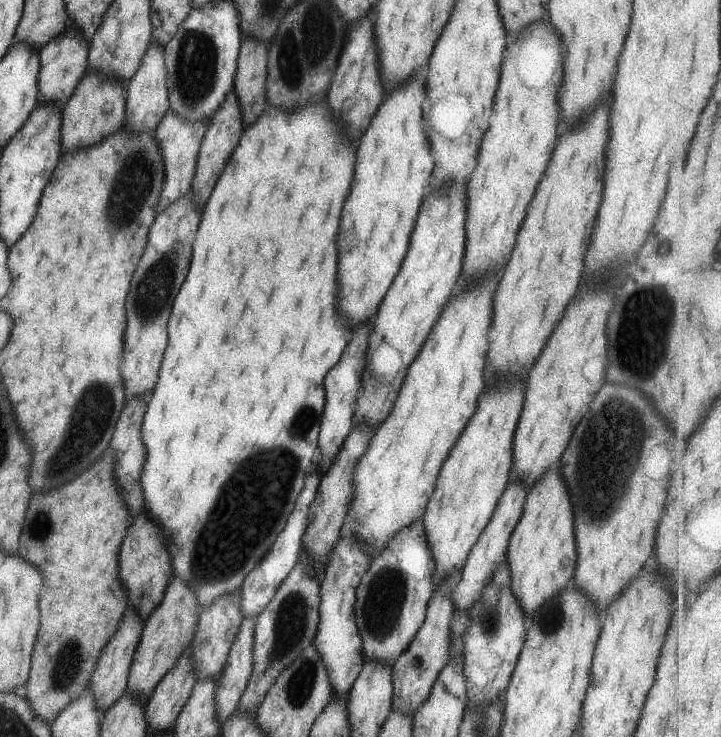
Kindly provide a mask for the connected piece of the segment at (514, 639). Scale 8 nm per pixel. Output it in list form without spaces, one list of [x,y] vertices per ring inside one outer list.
[[[505,561],[496,568],[481,591],[480,598],[472,604],[468,619],[468,628],[461,635],[462,673],[467,687],[466,706],[484,707],[495,703],[506,689],[525,640],[526,623],[523,612],[510,591],[510,572]]]

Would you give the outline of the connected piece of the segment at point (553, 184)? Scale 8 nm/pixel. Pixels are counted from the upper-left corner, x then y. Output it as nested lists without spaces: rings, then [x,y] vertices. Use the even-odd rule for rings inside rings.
[[[609,102],[601,104],[589,120],[565,132],[537,184],[517,242],[493,294],[492,317],[486,332],[485,384],[523,372],[541,354],[551,328],[561,318],[569,298],[577,290],[583,270],[583,254],[589,244],[593,216],[601,200],[605,168],[605,136],[609,128]]]

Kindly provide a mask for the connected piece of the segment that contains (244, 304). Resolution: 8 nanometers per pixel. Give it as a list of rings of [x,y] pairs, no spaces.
[[[266,100],[266,106],[264,112],[259,115],[257,120],[254,120],[253,124],[249,127],[243,128],[238,140],[237,146],[232,150],[229,155],[225,166],[223,167],[222,173],[218,176],[217,184],[203,208],[203,214],[201,214],[201,222],[199,222],[199,228],[195,232],[195,240],[193,240],[193,254],[191,254],[191,262],[189,262],[189,272],[185,276],[185,282],[181,284],[177,296],[175,296],[175,302],[173,302],[173,308],[171,308],[171,316],[168,316],[169,322],[166,324],[166,331],[169,334],[169,340],[167,340],[167,348],[163,351],[161,360],[161,366],[159,366],[159,378],[157,378],[157,384],[151,392],[151,398],[147,398],[145,405],[145,412],[142,416],[142,423],[140,426],[141,440],[145,444],[145,450],[147,450],[147,456],[145,456],[145,464],[140,472],[138,482],[140,483],[141,492],[143,492],[142,499],[144,500],[144,510],[146,516],[150,521],[153,521],[165,534],[165,544],[170,556],[170,567],[172,570],[172,576],[181,580],[185,586],[193,593],[196,600],[196,605],[201,610],[206,609],[216,598],[221,595],[227,595],[230,592],[236,590],[240,586],[245,575],[261,560],[261,557],[269,550],[272,542],[276,539],[277,534],[281,532],[281,529],[285,526],[287,517],[293,510],[297,495],[301,492],[304,485],[304,478],[312,472],[311,466],[313,466],[313,460],[316,458],[316,451],[318,448],[318,430],[320,427],[321,413],[324,407],[324,386],[323,378],[325,378],[325,372],[333,366],[340,359],[341,353],[348,343],[348,338],[345,338],[347,334],[347,328],[345,328],[345,322],[339,318],[337,310],[335,310],[335,266],[337,266],[337,250],[335,250],[335,234],[337,234],[337,226],[339,226],[339,212],[341,212],[341,204],[349,192],[349,184],[351,184],[351,174],[353,174],[353,164],[355,164],[355,158],[353,158],[353,146],[345,140],[345,136],[341,136],[339,132],[335,132],[335,120],[327,118],[323,112],[327,112],[325,106],[321,104],[309,104],[305,108],[299,108],[295,112],[299,112],[299,116],[271,116],[275,112],[281,112],[275,107],[271,107],[270,103]]]

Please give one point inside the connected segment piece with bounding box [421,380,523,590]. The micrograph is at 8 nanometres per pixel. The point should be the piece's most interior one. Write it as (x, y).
(477, 470)

